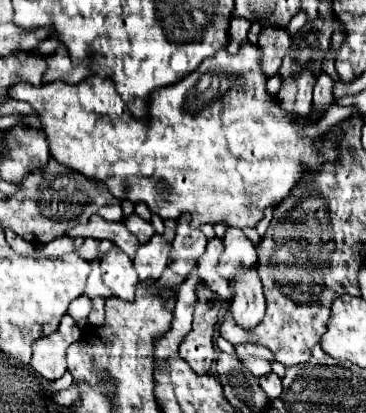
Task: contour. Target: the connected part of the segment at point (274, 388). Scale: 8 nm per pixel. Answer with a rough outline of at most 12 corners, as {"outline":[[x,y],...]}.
{"outline":[[275,373],[259,377],[267,397],[281,395],[281,379]]}

